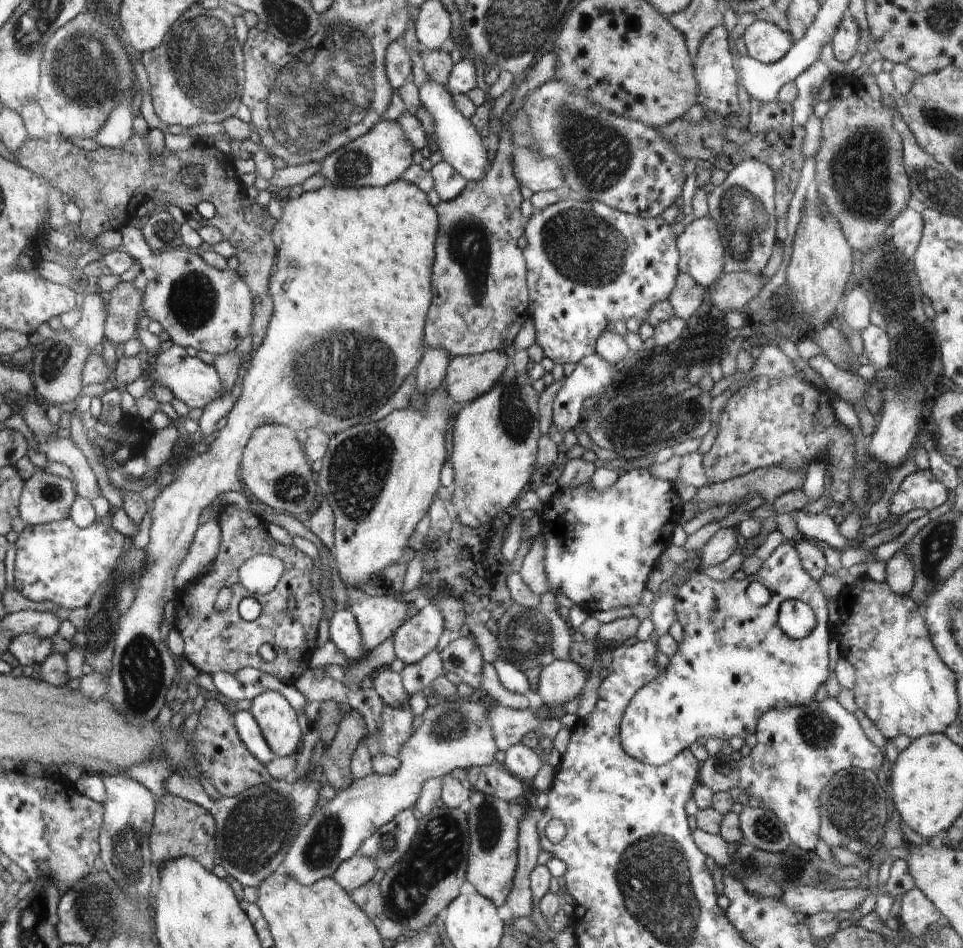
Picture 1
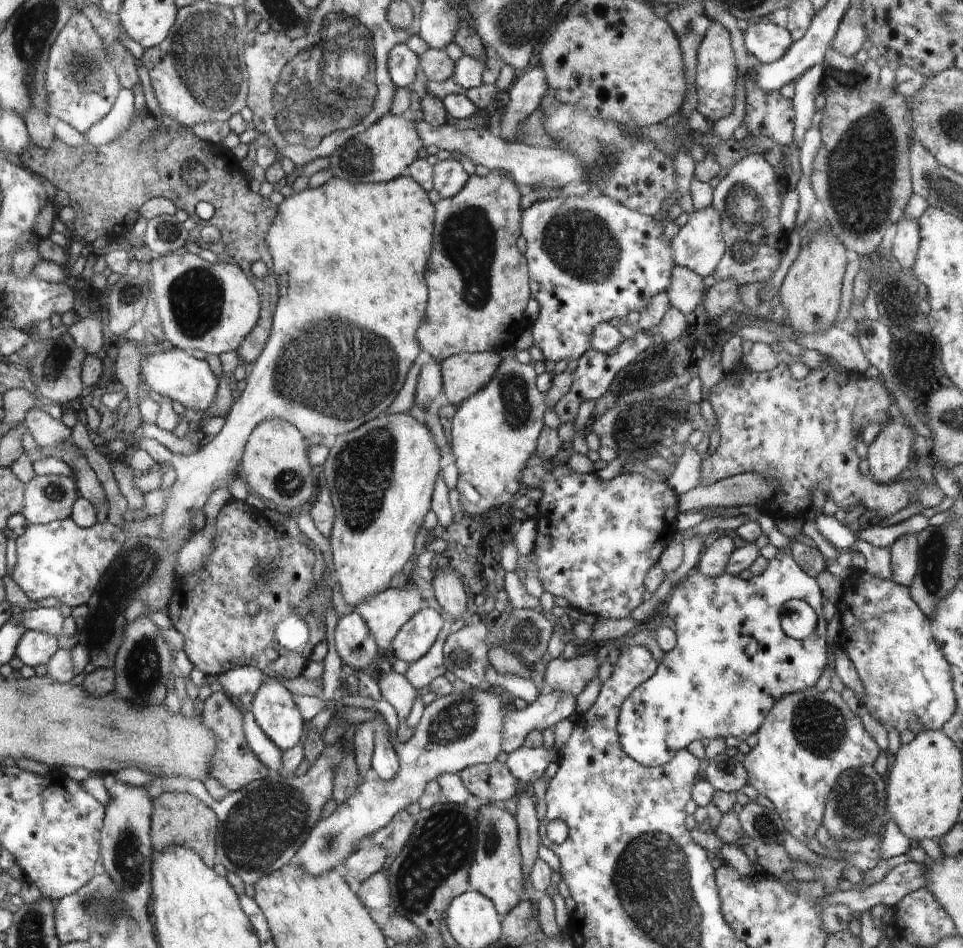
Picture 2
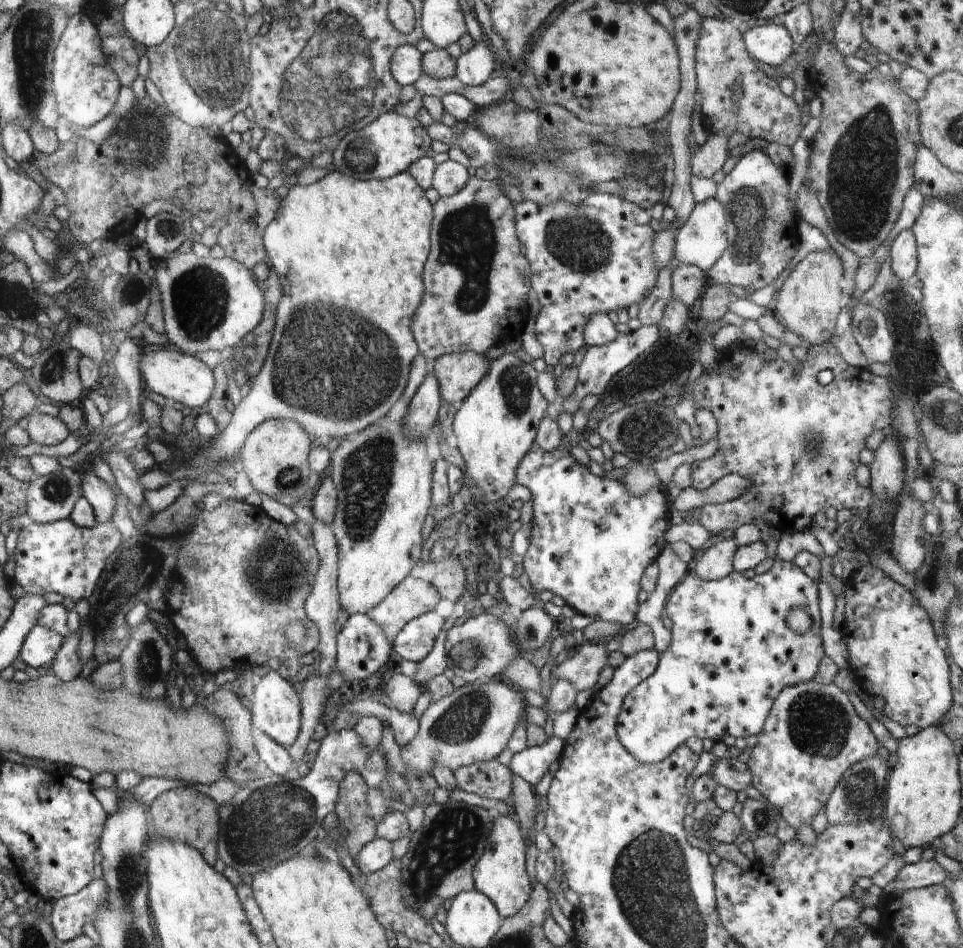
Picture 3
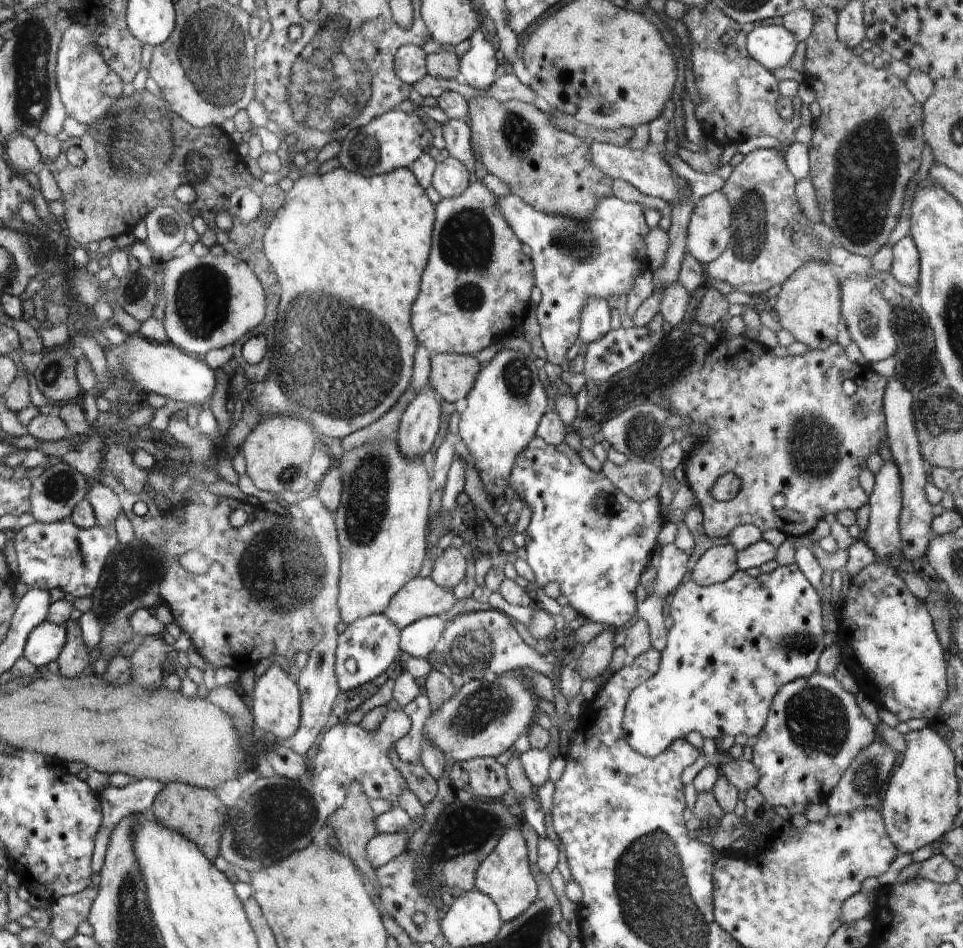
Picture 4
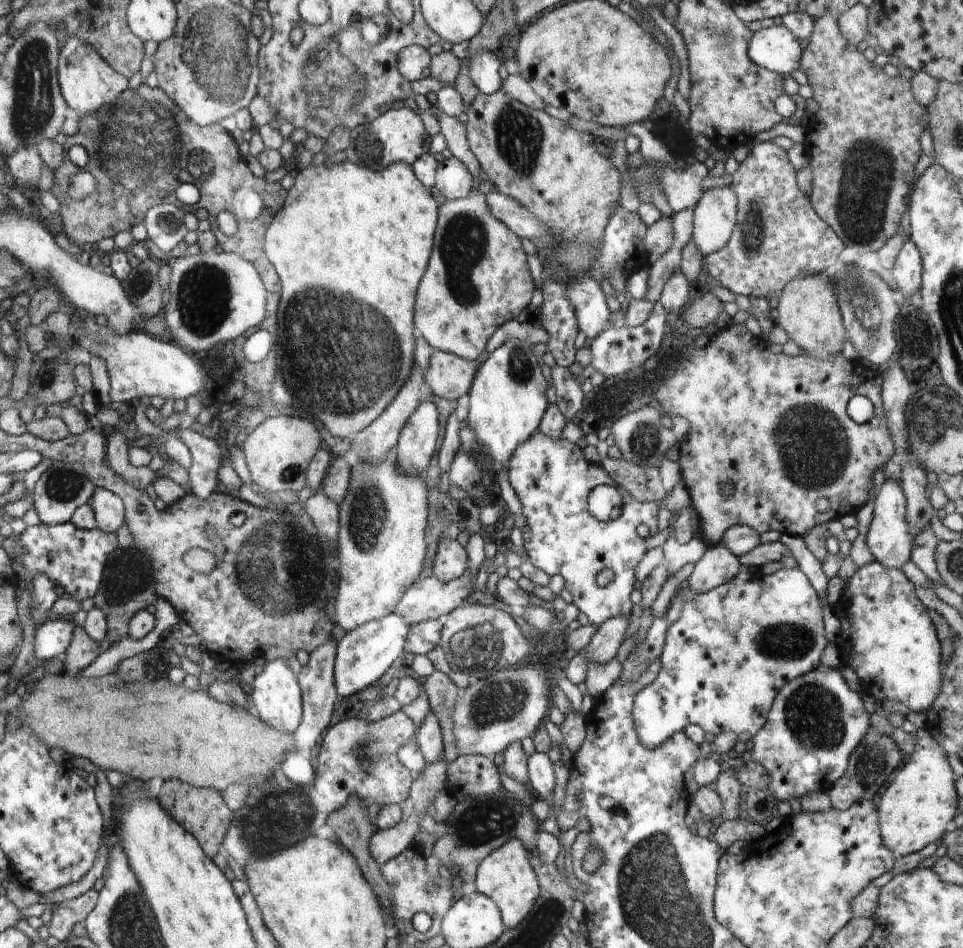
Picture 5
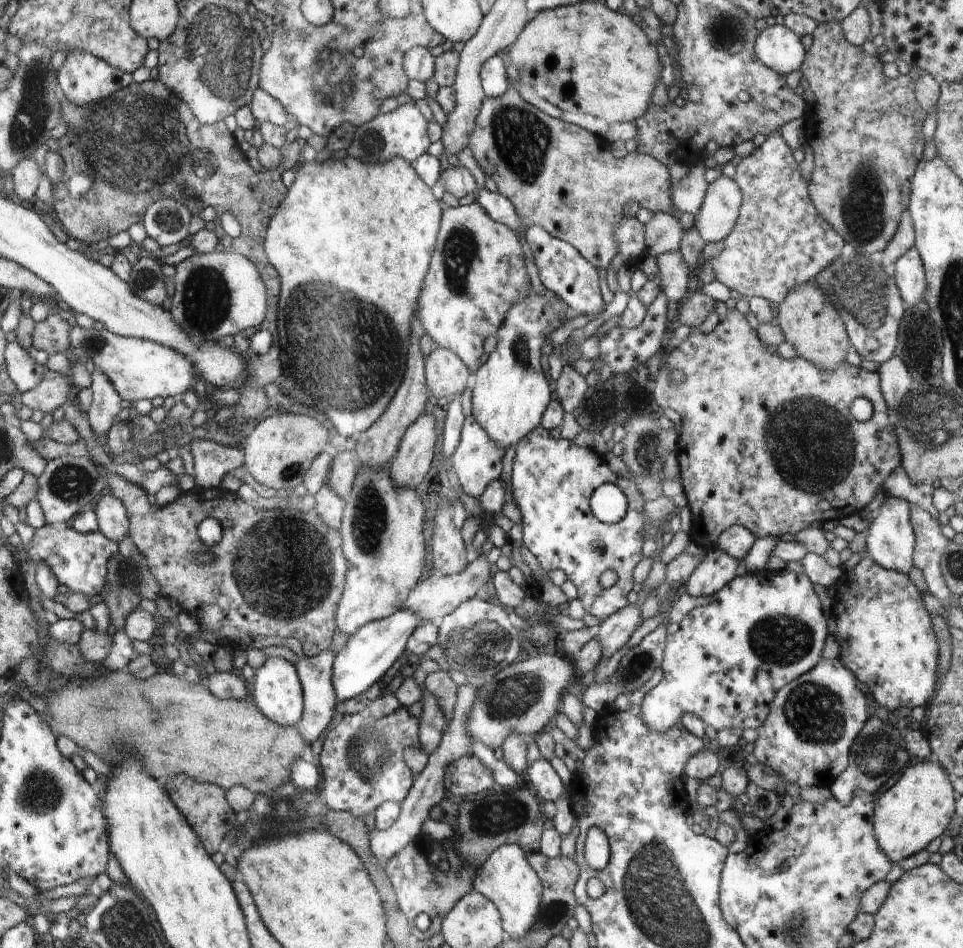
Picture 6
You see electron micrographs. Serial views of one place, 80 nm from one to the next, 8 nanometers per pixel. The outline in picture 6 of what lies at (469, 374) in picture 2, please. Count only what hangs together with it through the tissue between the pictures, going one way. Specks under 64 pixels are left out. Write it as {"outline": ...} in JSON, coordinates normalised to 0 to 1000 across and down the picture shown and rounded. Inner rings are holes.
{"outline":[[[453,366],[442,378],[442,401],[453,424],[480,416],[486,403],[487,386],[474,372]]]}

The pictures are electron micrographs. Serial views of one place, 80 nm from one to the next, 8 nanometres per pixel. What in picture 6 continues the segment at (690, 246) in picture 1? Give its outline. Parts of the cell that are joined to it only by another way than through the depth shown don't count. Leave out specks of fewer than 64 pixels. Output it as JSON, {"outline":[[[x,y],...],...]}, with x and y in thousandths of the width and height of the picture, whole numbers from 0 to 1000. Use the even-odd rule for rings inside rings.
{"outline":[[[750,185],[734,194],[729,219],[721,236],[729,253],[733,257],[752,253],[765,234],[769,216],[768,198],[760,188]]]}

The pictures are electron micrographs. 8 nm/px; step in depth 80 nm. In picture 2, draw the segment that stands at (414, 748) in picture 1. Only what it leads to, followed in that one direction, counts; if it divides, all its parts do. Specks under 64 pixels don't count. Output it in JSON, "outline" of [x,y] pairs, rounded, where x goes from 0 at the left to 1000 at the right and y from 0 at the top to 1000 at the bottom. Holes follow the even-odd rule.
{"outline":[[[484,724],[479,730],[455,735],[445,745],[434,746],[437,759],[428,778],[424,783],[406,780],[414,803],[411,819],[407,823],[396,823],[391,819],[376,822],[370,838],[363,838],[361,844],[351,848],[339,864],[330,863],[300,911],[312,914],[322,924],[353,916],[358,905],[374,895],[379,885],[405,869],[413,857],[432,847],[444,825],[454,824],[459,816],[476,816],[496,806],[514,804],[520,793],[521,766],[529,746],[532,745],[523,730],[502,724]]]}

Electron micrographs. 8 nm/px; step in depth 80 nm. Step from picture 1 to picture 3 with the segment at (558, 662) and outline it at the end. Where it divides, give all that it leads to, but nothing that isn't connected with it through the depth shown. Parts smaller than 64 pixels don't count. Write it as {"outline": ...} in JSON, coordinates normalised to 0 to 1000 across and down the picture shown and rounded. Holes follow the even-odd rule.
{"outline":[[[629,678],[606,679],[601,687],[592,692],[579,704],[573,704],[573,710],[580,717],[590,717],[600,729],[617,726],[625,706],[632,700]]]}

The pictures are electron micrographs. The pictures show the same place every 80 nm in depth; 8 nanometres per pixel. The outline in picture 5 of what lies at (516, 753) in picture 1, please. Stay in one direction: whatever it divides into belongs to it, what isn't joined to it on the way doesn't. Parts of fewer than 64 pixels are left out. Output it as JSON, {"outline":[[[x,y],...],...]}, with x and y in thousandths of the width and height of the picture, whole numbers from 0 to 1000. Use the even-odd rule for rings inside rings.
{"outline":[[[559,794],[547,799],[549,831],[559,841],[564,842],[575,836],[577,821],[574,806],[568,794]]]}

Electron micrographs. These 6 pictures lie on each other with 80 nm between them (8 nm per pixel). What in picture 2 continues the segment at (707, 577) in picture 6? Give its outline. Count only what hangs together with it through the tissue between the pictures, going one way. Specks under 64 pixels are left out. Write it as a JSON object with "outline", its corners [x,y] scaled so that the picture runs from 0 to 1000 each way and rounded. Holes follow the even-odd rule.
{"outline":[[[741,564],[731,577],[725,599],[731,608],[752,607],[754,595],[764,580],[762,570],[757,565]]]}

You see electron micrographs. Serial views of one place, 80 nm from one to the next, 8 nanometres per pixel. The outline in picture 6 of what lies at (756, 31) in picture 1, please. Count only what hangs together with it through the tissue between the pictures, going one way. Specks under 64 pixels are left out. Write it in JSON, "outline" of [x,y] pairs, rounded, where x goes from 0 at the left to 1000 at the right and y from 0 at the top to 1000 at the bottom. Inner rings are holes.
{"outline":[[[809,22],[788,34],[783,44],[783,57],[793,70],[807,78],[818,80],[832,72],[836,52],[832,40]]]}

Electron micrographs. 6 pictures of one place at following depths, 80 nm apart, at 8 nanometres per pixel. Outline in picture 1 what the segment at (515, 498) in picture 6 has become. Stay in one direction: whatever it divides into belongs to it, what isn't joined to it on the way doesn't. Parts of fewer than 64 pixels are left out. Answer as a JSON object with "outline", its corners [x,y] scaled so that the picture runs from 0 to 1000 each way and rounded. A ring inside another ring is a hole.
{"outline":[[[661,494],[646,500],[633,516],[626,519],[615,517],[614,506],[604,513],[580,513],[572,528],[565,531],[565,540],[560,543],[567,572],[565,596],[572,626],[586,627],[612,650],[665,637],[673,609],[687,582],[698,574],[698,561],[708,542],[708,530],[698,511],[678,504],[673,494]]]}

